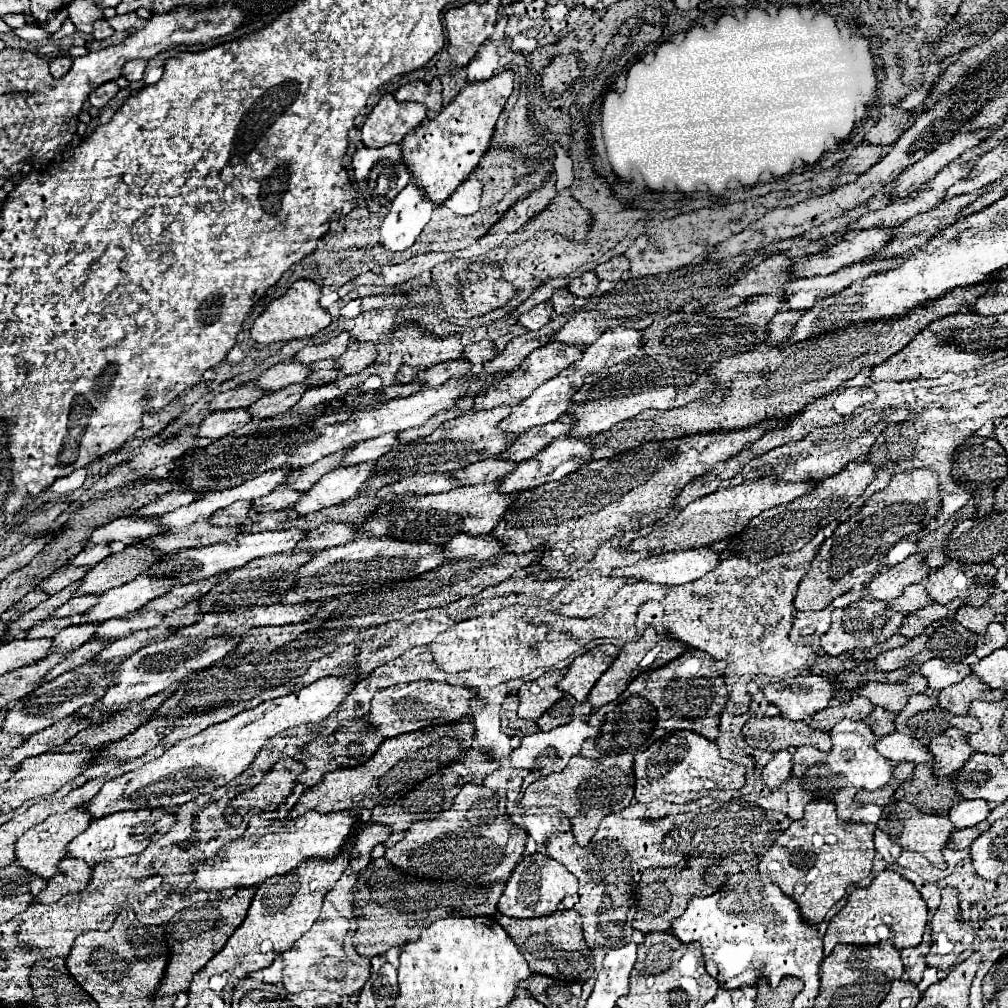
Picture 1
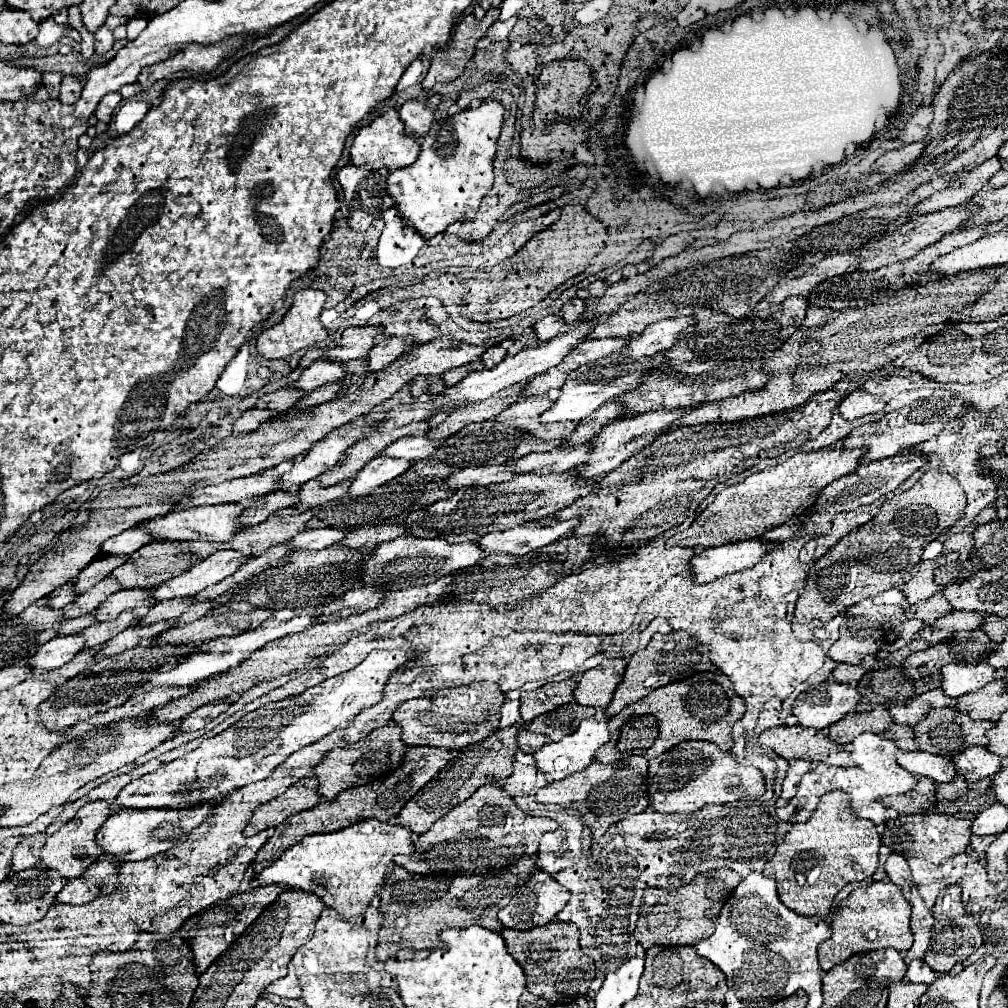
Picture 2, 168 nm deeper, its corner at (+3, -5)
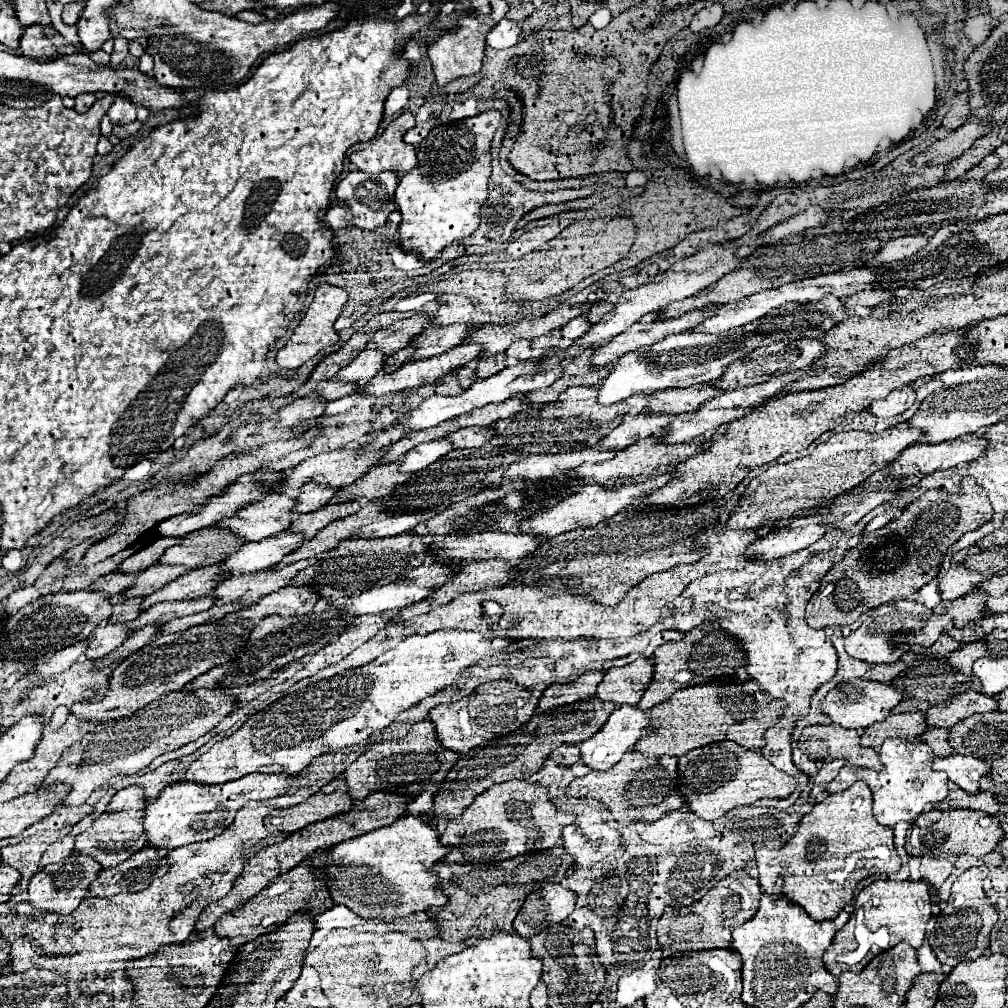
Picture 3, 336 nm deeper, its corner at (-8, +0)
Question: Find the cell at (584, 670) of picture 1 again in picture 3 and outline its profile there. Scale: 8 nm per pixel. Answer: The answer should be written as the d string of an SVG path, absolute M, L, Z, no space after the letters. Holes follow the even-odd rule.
M637 658L623 668L609 668L597 686L597 696L603 702L631 704L635 706L653 676L653 662L649 658Z

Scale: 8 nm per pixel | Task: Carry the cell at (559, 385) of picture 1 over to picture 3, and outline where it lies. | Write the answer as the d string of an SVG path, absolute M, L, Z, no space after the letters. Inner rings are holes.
M749 322L747 326L735 328L739 332L727 332L721 336L713 334L675 334L667 340L655 342L651 346L641 346L633 352L623 354L609 374L597 384L597 402L601 406L617 404L637 392L645 390L665 390L665 388L689 388L693 384L705 384L717 380L727 364L737 358L743 358L747 352L761 346L763 336L757 332L757 324ZM683 338L683 340L681 340ZM681 340L681 342L679 342Z

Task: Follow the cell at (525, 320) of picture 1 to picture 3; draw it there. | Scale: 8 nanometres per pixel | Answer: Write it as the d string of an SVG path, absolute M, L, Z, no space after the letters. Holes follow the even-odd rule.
M577 316L577 318L573 318L571 322L567 322L567 324L561 328L561 334L563 334L563 338L567 338L567 340L575 340L575 338L583 336L583 332L587 332L589 326L591 326L589 320L585 320L583 316Z

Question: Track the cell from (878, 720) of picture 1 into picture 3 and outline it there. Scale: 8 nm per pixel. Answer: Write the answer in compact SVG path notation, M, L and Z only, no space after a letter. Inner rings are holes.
M927 728L921 736L917 736L917 740L927 742L931 746L931 750L935 752L935 756L953 754L953 750L949 748L949 742L947 742L947 730L943 730L943 728Z

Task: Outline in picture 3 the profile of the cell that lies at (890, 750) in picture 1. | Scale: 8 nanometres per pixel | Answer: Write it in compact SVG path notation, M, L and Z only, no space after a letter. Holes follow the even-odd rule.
M959 754L935 758L931 762L931 768L945 772L951 782L955 782L959 788L963 788L969 794L977 794L979 778L989 774L989 766L983 760L973 756L959 756Z

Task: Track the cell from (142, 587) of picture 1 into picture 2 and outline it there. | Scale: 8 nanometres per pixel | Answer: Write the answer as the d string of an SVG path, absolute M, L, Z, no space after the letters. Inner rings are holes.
M216 551L210 557L196 563L190 571L174 577L168 583L152 589L152 595L158 601L174 599L174 597L192 597L206 589L208 585L220 583L224 577L236 573L244 561L244 555L238 551Z

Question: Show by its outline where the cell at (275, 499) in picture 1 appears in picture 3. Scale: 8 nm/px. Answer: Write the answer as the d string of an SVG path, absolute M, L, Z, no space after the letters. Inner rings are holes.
M377 466L377 468L371 468L371 470L373 470L373 474L367 472L365 476L355 480L353 484L337 488L331 502L387 498L387 492L391 492L395 484L403 484L403 482L409 480L409 474L397 472L397 466Z

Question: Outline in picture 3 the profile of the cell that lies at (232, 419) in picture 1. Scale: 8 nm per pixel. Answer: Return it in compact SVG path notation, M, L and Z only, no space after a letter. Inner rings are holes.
M305 396L305 398L295 398L291 404L279 408L277 412L277 424L281 426L297 426L299 422L319 418L325 410L325 402L315 396Z

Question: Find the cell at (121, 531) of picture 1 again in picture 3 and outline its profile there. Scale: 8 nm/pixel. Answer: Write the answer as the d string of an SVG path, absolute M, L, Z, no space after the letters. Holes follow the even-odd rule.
M271 492L259 502L251 502L239 508L231 518L219 520L215 526L231 530L245 540L263 540L277 532L283 532L291 524L293 498L287 494Z

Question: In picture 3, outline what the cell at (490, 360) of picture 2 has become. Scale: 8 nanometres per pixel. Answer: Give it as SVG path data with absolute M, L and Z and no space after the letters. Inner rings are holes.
M517 340L513 342L507 350L505 350L507 358L515 358L515 360L529 360L531 358L531 344L529 340Z

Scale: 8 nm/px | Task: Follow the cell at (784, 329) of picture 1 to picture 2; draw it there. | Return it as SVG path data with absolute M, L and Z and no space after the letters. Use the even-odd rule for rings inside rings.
M810 307L808 309L808 315L804 319L804 327L818 327L818 325L824 325L828 319L826 315L832 313L832 309L826 309L826 307Z

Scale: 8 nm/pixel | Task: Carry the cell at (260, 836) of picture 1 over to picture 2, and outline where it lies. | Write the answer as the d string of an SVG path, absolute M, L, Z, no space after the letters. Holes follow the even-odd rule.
M364 819L336 833L308 835L284 851L278 861L274 861L256 877L256 881L260 885L286 883L296 889L310 891L320 897L326 907L336 909L338 915L358 917L366 913L374 899L380 897L380 889L394 865L394 855L414 853L412 835L414 833L398 825L398 821L382 823L376 819Z

